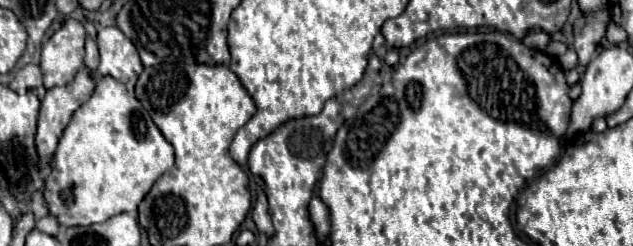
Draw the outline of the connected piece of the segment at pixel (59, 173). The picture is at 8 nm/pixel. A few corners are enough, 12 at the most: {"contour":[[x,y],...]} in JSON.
{"contour":[[101,77],[43,195],[61,227],[137,213],[174,149]]}

